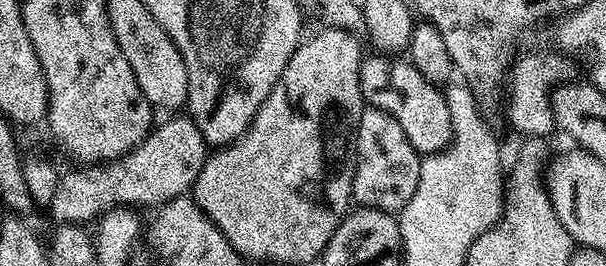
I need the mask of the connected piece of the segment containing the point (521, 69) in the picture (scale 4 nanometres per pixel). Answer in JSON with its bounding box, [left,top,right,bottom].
[508,50,577,137]

